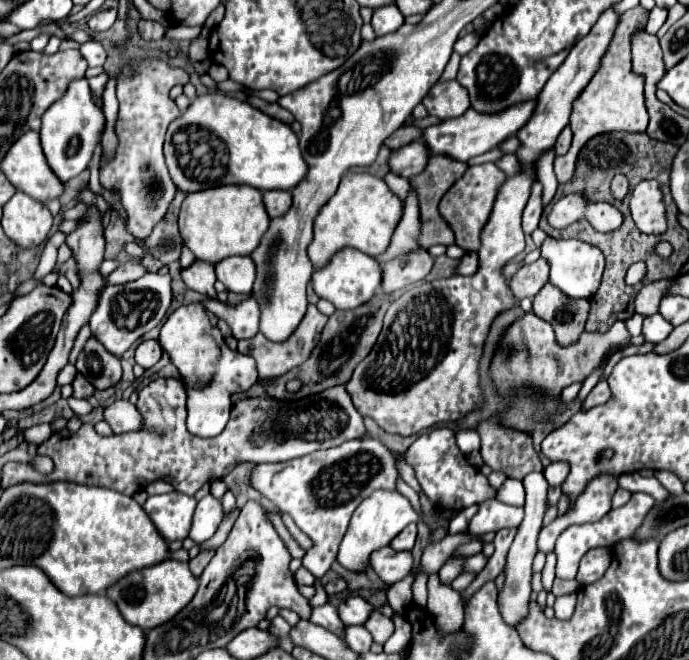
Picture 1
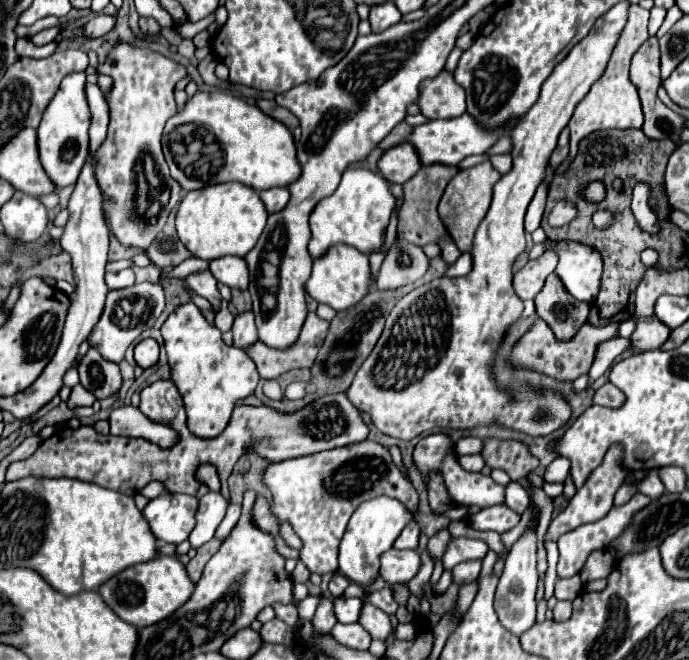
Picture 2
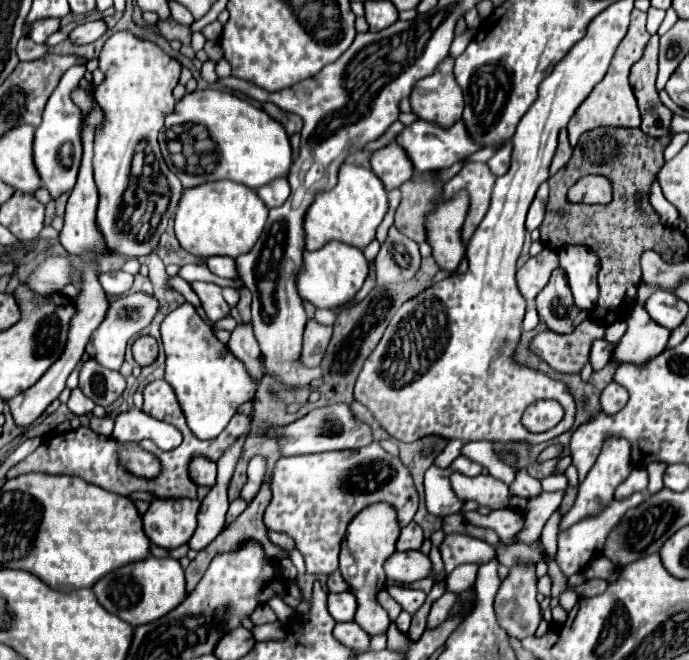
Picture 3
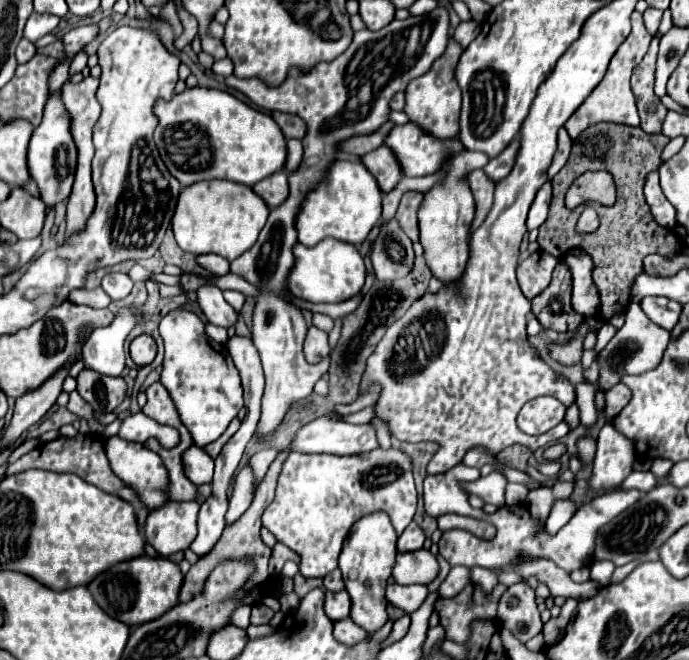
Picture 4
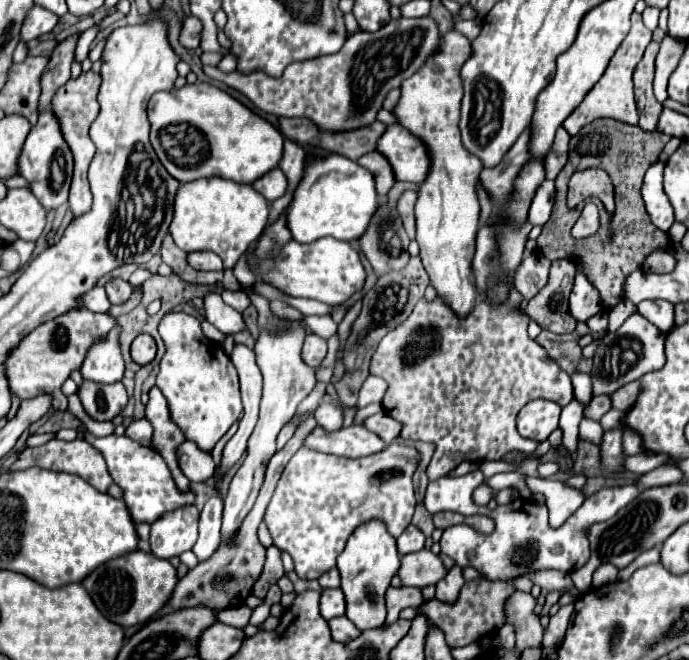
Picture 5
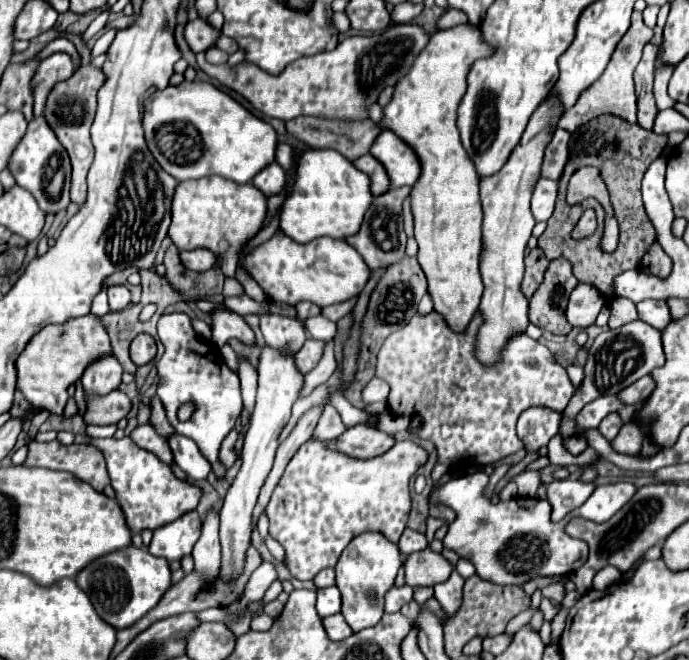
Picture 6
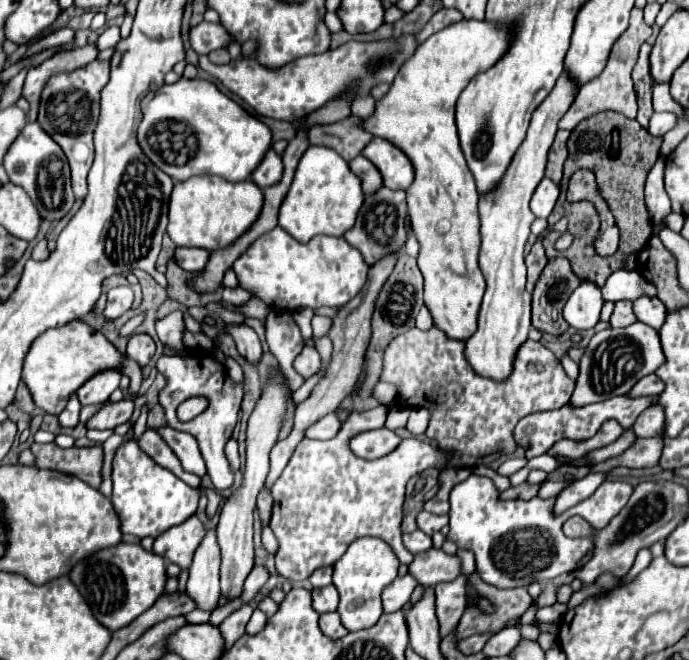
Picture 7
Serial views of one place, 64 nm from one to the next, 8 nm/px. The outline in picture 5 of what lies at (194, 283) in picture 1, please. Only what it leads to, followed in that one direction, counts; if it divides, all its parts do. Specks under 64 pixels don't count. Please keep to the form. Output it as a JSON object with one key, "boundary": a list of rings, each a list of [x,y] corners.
{"boundary":[[[208,294],[204,298],[204,310],[206,310],[206,320],[212,326],[216,326],[224,336],[232,336],[246,328],[242,314],[230,306],[226,306],[224,300],[220,298],[220,294]]]}

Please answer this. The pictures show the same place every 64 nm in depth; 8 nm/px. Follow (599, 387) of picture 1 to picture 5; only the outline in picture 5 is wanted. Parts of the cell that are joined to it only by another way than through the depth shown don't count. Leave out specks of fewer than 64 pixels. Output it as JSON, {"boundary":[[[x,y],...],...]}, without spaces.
{"boundary":[[[630,382],[630,384],[622,386],[620,390],[616,390],[612,394],[612,406],[618,408],[618,410],[622,410],[622,412],[630,410],[636,404],[638,392],[642,392],[642,384],[638,384],[638,382]]]}

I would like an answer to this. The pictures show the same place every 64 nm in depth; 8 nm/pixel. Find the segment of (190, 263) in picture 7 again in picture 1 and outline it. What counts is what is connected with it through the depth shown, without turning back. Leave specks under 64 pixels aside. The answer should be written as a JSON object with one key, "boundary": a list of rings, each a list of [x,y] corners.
{"boundary":[[[230,256],[228,260],[220,260],[214,266],[216,278],[230,290],[248,294],[252,290],[256,268],[250,256]]]}

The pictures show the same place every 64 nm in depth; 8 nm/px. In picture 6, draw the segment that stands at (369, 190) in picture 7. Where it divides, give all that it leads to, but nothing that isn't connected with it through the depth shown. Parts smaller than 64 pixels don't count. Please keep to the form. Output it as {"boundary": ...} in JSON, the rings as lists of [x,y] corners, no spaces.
{"boundary":[[[370,154],[358,158],[352,162],[358,170],[366,172],[370,176],[370,188],[372,188],[372,196],[380,196],[382,192],[386,192],[390,188],[390,180],[388,180],[388,174],[384,170],[384,166],[372,158]]]}

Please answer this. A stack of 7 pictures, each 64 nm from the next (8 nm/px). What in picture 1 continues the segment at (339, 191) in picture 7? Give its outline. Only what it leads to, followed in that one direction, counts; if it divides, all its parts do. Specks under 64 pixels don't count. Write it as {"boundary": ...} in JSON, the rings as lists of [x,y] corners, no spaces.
{"boundary":[[[346,172],[338,186],[338,192],[320,208],[314,218],[314,240],[308,246],[308,256],[314,268],[328,264],[332,254],[344,246],[352,246],[368,256],[382,254],[390,244],[400,216],[402,204],[382,178],[366,172]]]}

